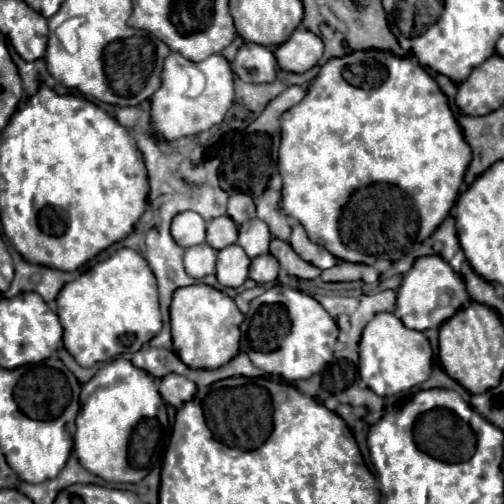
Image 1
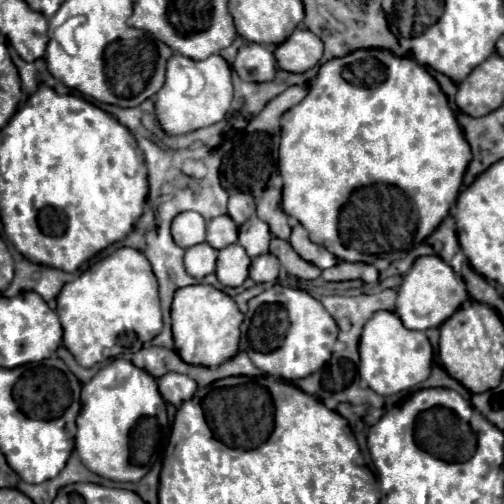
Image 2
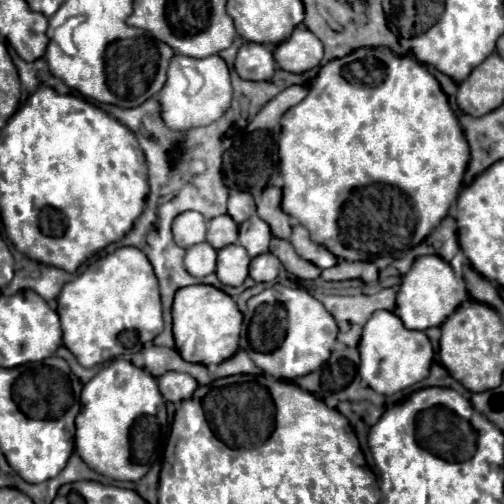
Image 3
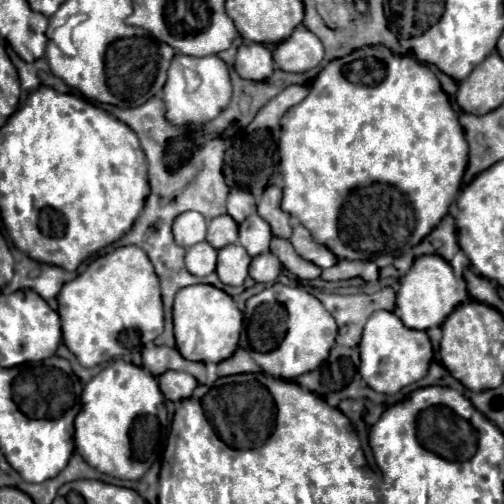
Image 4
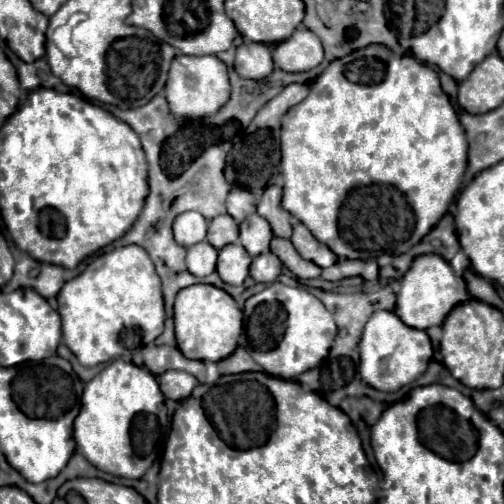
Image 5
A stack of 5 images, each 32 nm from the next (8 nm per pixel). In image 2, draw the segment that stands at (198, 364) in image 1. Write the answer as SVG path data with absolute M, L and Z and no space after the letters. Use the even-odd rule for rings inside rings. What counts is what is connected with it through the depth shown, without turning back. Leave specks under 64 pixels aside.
M206 284L178 288L172 302L172 332L174 350L188 364L218 366L238 352L242 312L236 302L222 290Z

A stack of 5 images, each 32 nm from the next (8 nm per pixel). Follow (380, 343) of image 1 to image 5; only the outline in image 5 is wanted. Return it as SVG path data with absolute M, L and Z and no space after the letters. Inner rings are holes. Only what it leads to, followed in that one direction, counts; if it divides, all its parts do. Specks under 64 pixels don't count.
M376 310L364 326L360 340L358 372L366 384L380 392L396 392L398 388L420 378L432 358L432 342L424 330L406 326L394 312Z

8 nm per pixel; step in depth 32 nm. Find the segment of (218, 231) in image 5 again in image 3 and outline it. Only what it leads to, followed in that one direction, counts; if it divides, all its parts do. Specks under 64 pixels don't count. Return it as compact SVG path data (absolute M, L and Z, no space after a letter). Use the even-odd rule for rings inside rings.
M216 216L208 222L208 234L206 234L206 242L212 244L216 250L234 244L236 242L236 228L238 224L228 216Z

